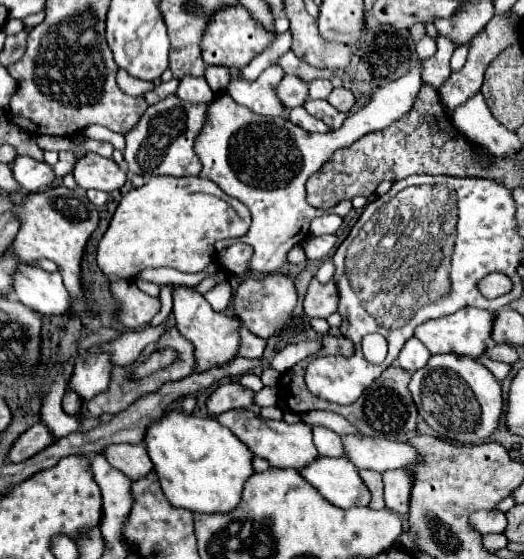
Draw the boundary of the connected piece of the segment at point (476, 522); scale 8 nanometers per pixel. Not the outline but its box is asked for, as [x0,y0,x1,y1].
[470,511,506,533]

